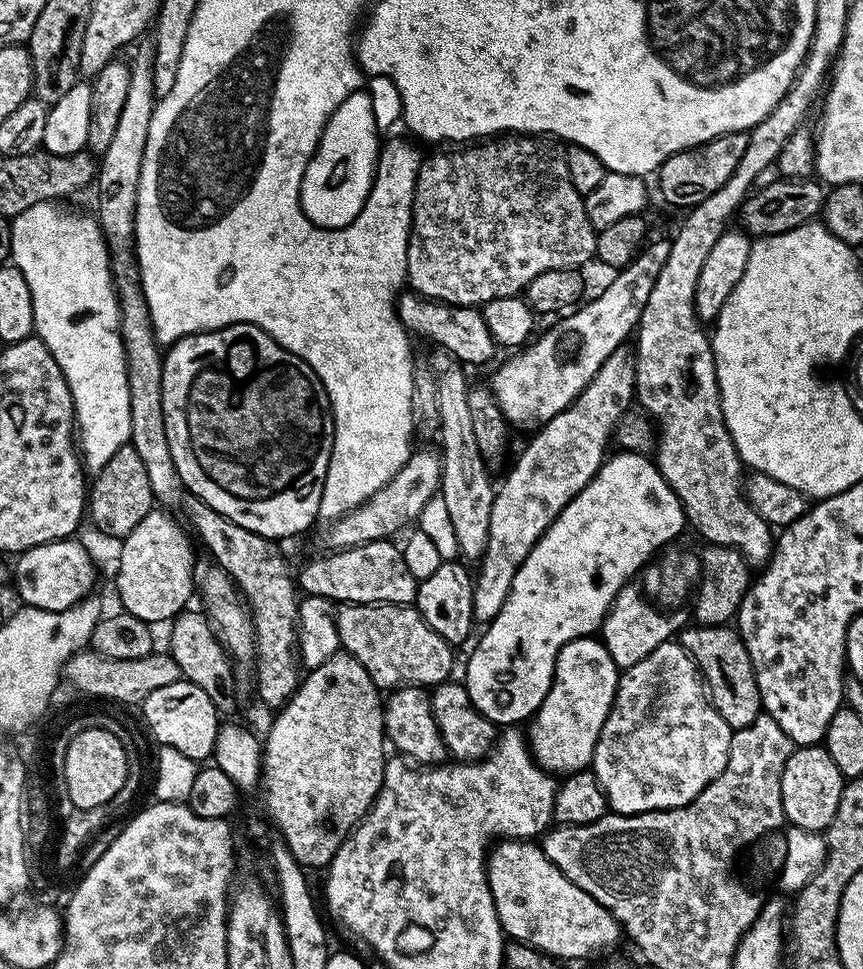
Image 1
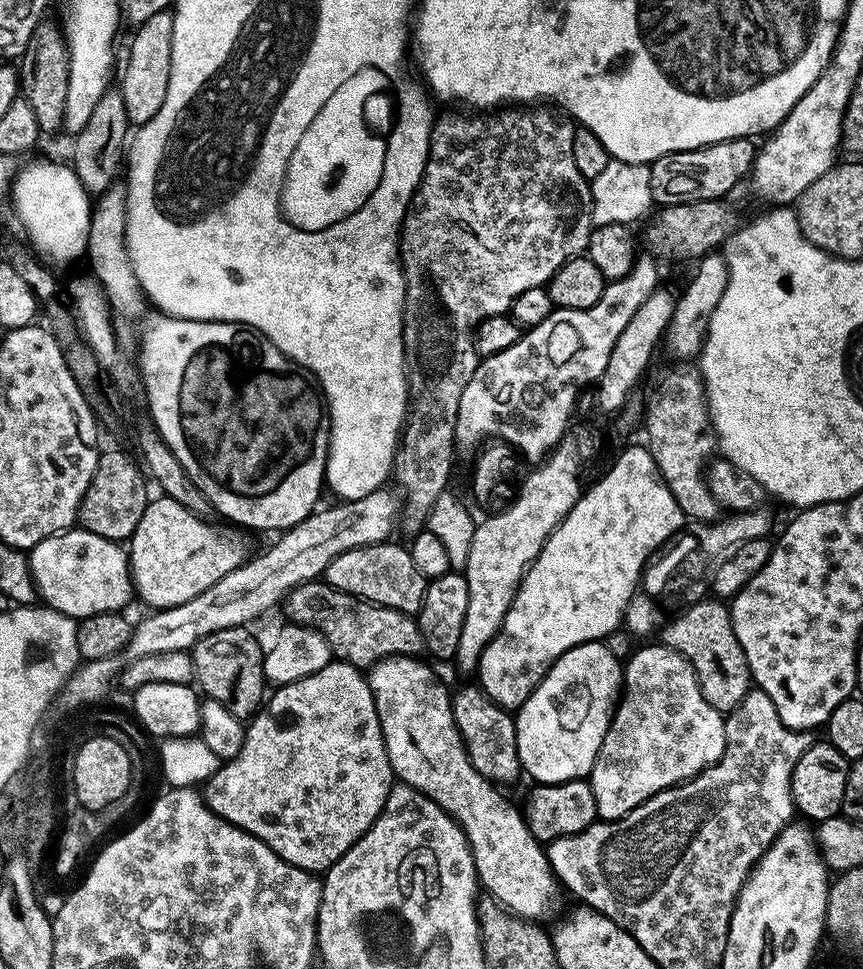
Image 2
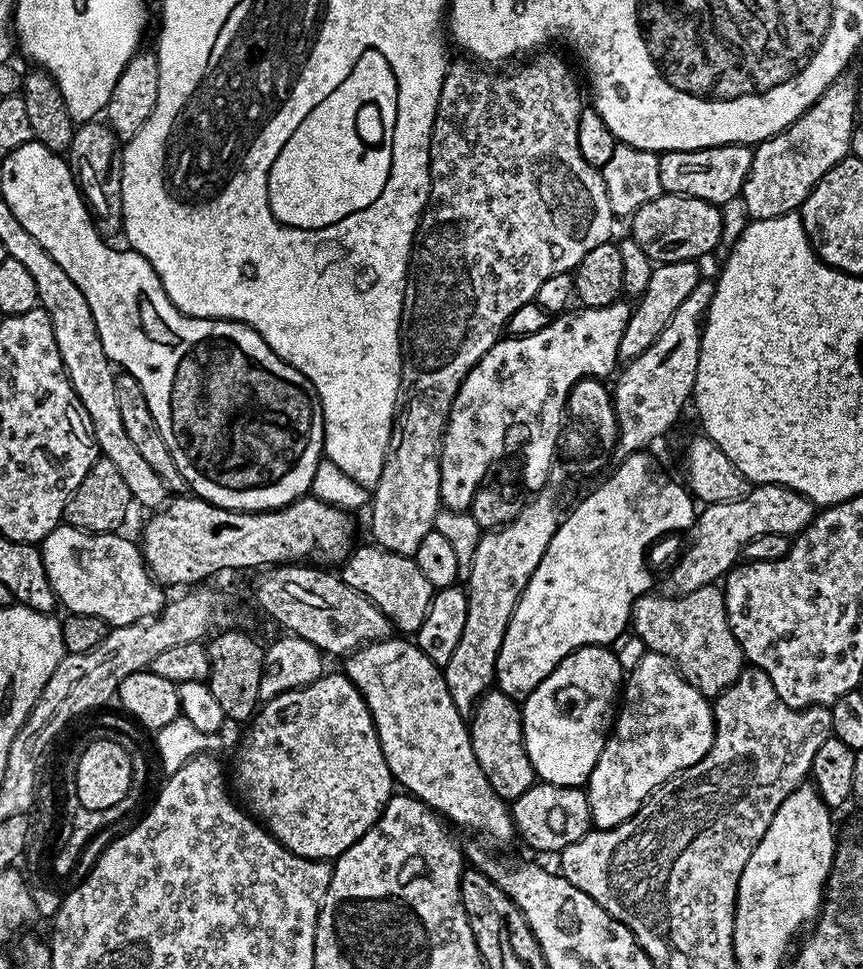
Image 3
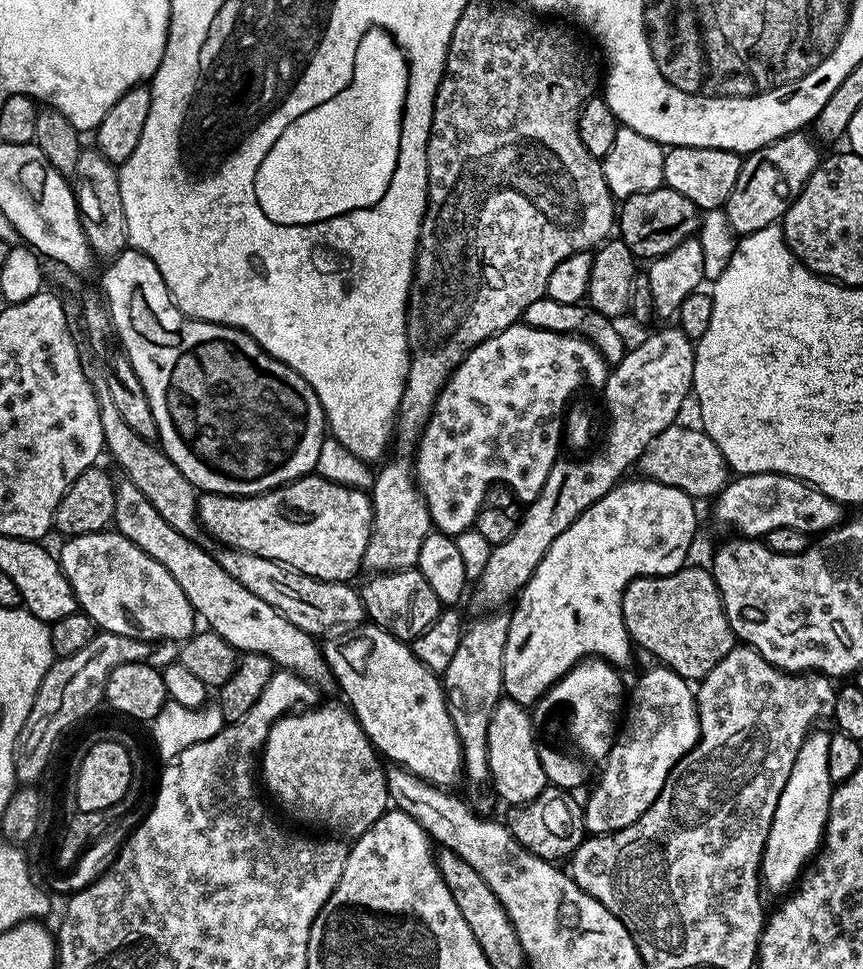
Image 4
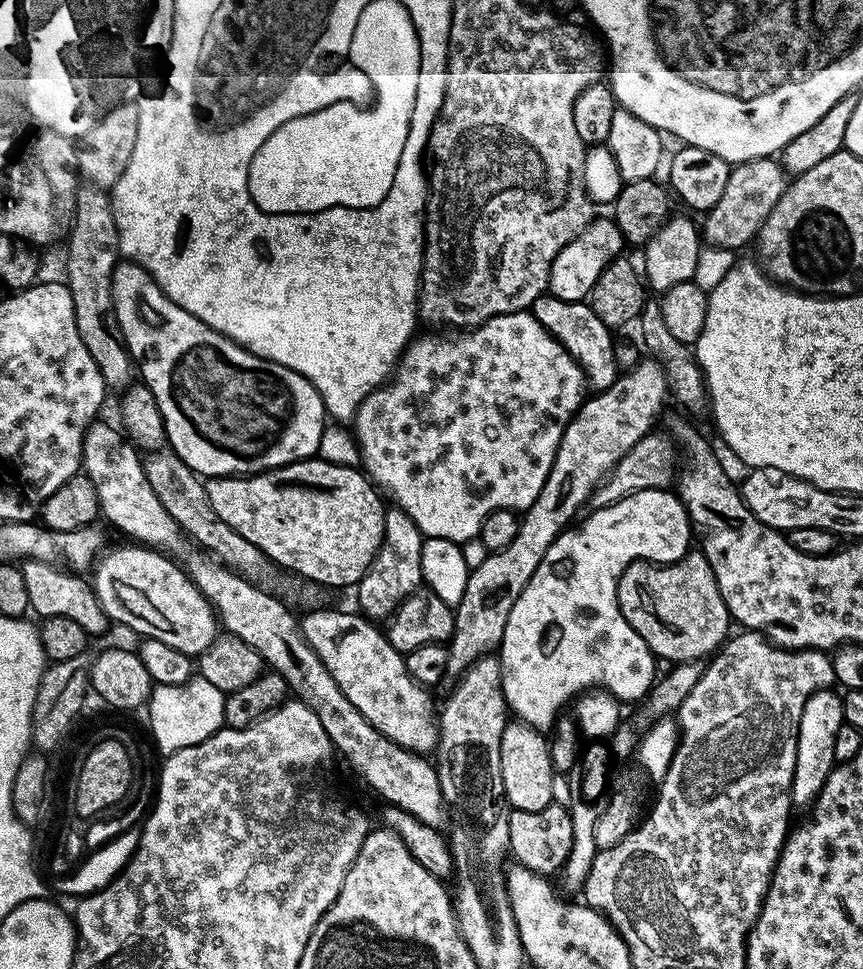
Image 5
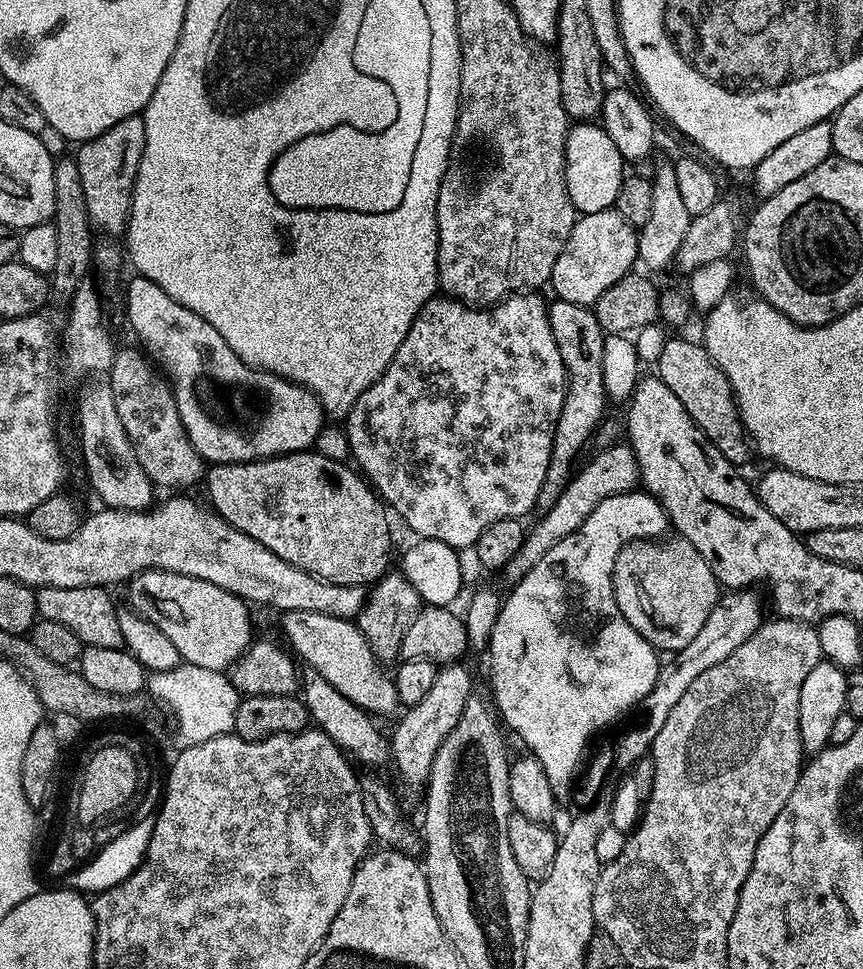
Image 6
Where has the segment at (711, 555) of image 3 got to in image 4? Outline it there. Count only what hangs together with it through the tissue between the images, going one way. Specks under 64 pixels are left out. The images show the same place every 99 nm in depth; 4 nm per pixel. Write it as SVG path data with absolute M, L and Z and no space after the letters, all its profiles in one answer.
M763 472L749 476L737 475L729 479L719 496L715 497L716 516L728 528L737 528L744 538L764 538L778 526L790 526L809 534L824 534L845 519L845 509L834 498L822 494L806 480L795 480L777 472Z

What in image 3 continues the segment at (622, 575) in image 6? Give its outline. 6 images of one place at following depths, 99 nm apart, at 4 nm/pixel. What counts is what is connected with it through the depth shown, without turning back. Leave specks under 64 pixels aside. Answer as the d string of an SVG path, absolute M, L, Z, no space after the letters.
M707 584L685 596L652 595L642 595L632 605L631 631L636 631L637 638L645 644L648 652L657 652L672 661L686 678L686 682L694 686L694 690L698 690L703 696L709 698L721 696L740 677L746 664L744 652L740 648L740 643L734 638L734 630L728 621L723 591L716 584Z

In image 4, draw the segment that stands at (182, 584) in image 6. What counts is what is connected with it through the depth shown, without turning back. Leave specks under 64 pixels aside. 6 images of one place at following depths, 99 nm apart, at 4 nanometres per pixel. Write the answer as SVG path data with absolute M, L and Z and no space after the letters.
M105 530L94 534L69 536L63 543L60 552L58 551L60 568L74 590L79 611L85 612L95 622L97 629L149 642L157 642L156 640L183 642L197 631L196 611L190 606L186 594L182 594L182 586L174 582L170 570L154 562L150 554L134 546L134 542L130 542L121 532Z

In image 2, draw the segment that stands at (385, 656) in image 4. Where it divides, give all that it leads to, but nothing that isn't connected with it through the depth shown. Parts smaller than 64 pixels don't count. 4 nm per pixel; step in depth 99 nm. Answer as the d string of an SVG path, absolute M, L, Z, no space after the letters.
M391 656L385 660L377 660L367 669L366 675L374 694L393 777L399 783L408 784L424 796L430 797L460 825L472 851L479 887L487 895L494 897L515 916L521 916L529 922L544 922L556 908L556 888L558 889L558 881L552 873L545 845L534 838L521 809L512 808L511 802L500 793L503 791L493 781L487 780L474 770L464 748L464 740L454 722L450 688L436 677L436 672L430 665L423 664L416 656Z

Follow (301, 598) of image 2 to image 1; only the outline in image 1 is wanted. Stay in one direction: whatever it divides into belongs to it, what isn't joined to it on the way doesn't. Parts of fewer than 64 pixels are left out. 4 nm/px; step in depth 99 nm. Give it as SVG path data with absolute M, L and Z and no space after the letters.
M341 603L335 609L334 619L341 649L366 666L366 674L370 674L377 689L435 686L445 683L451 677L448 675L452 672L453 645L430 630L415 606Z

